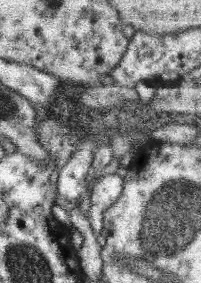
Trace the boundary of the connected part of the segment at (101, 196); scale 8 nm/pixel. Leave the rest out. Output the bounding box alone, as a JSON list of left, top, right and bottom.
[88,174,124,234]

